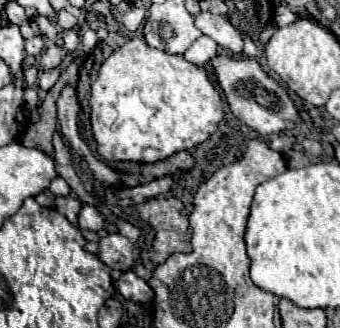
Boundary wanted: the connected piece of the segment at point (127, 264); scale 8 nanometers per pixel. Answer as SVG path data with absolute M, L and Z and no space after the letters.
M109 234L99 240L99 260L113 270L129 270L133 266L133 244L121 234Z

